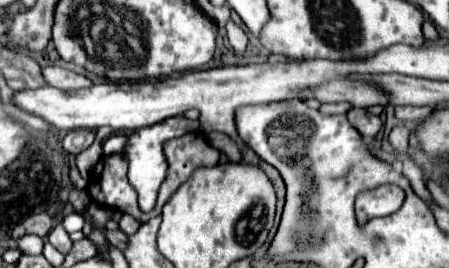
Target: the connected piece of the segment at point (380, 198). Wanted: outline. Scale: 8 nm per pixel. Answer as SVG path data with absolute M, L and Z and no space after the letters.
M380 185L376 189L358 193L356 197L356 217L366 223L372 217L390 215L398 211L404 203L404 191L398 185Z

